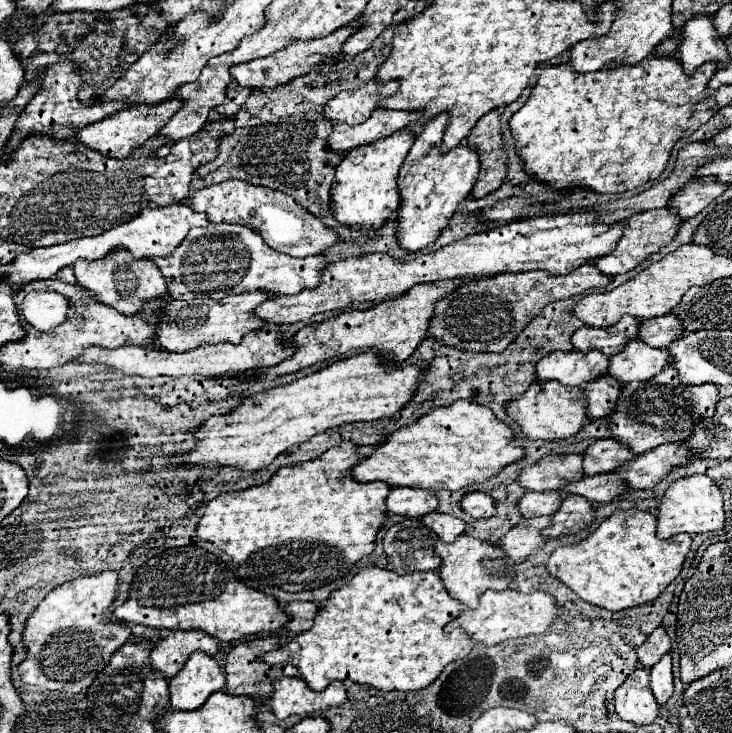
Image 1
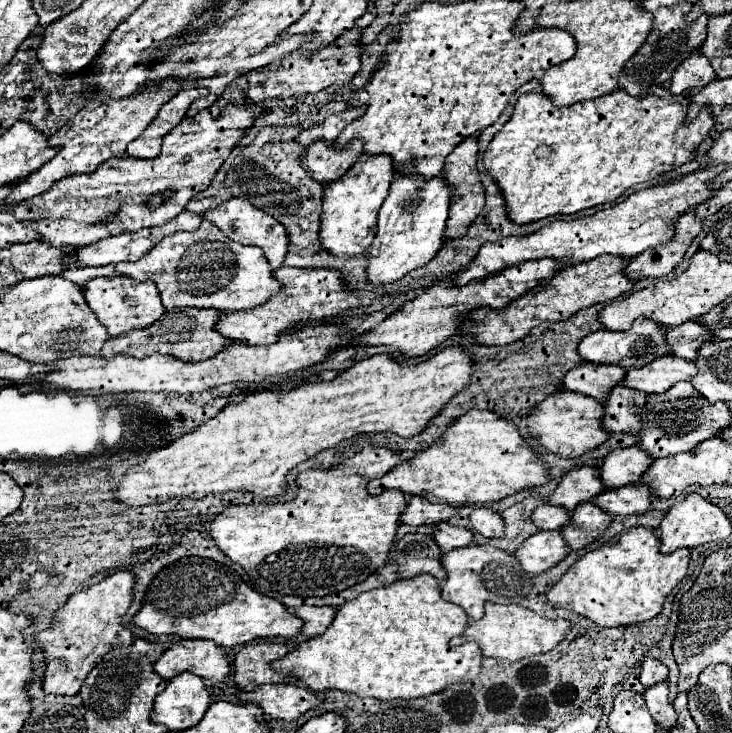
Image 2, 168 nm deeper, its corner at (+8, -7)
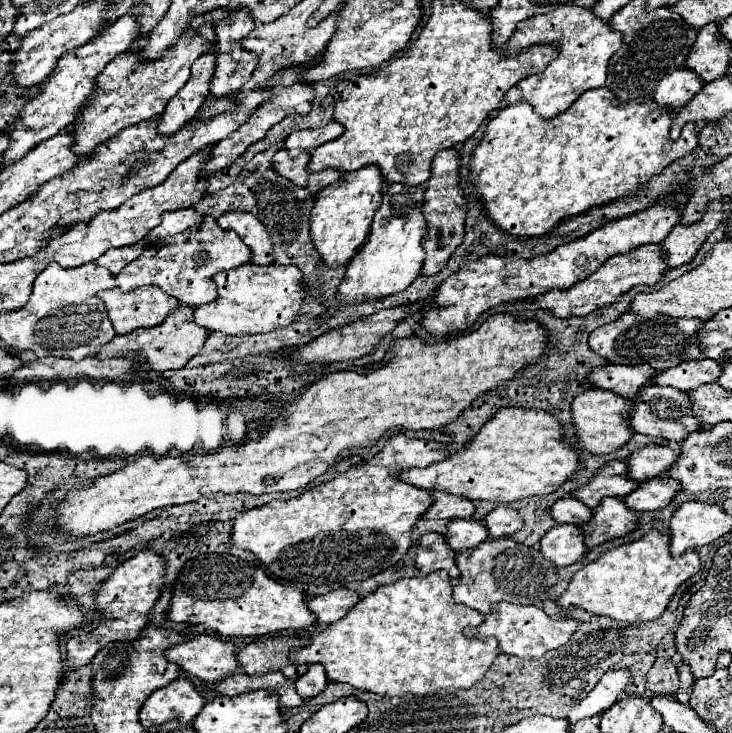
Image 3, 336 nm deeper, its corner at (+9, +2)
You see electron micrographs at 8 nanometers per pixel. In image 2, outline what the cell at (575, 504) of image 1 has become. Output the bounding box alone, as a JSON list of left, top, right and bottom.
[559,502,609,550]

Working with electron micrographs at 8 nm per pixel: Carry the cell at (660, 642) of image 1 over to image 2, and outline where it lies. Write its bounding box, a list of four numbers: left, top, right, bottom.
[639,654,669,686]

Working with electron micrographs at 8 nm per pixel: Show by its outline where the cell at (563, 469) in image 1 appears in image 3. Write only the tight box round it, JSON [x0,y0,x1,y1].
[572,461,638,509]

